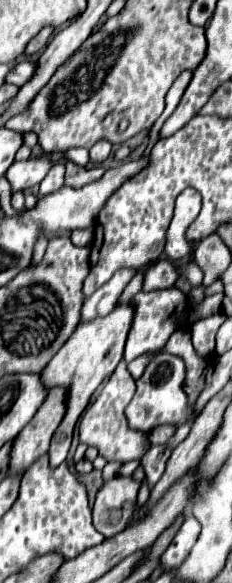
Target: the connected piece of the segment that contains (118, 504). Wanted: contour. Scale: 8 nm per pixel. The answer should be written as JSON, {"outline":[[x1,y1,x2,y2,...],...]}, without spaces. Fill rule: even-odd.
{"outline":[[122,476,104,482,104,486,96,494,96,502,92,508,94,526,98,532,110,538,128,526,136,510,138,488,140,482]]}

